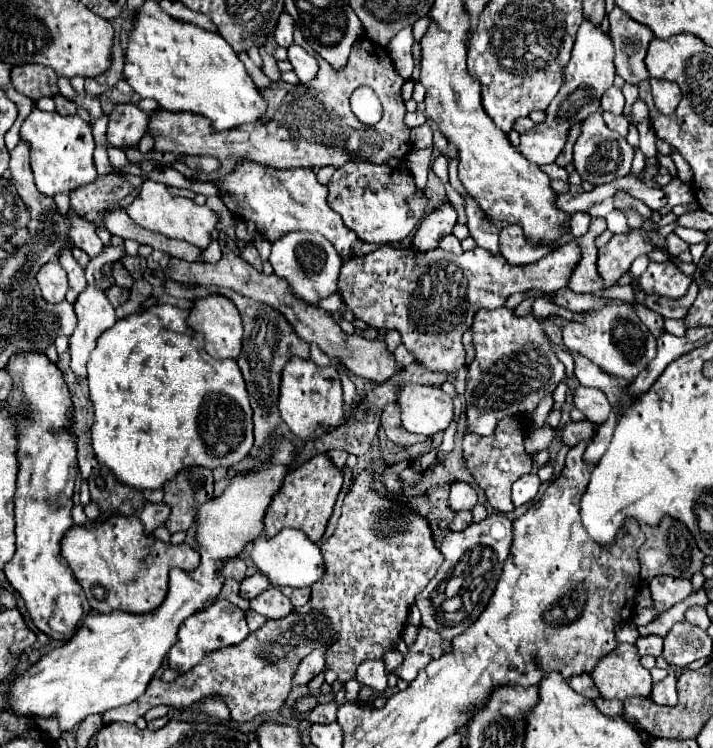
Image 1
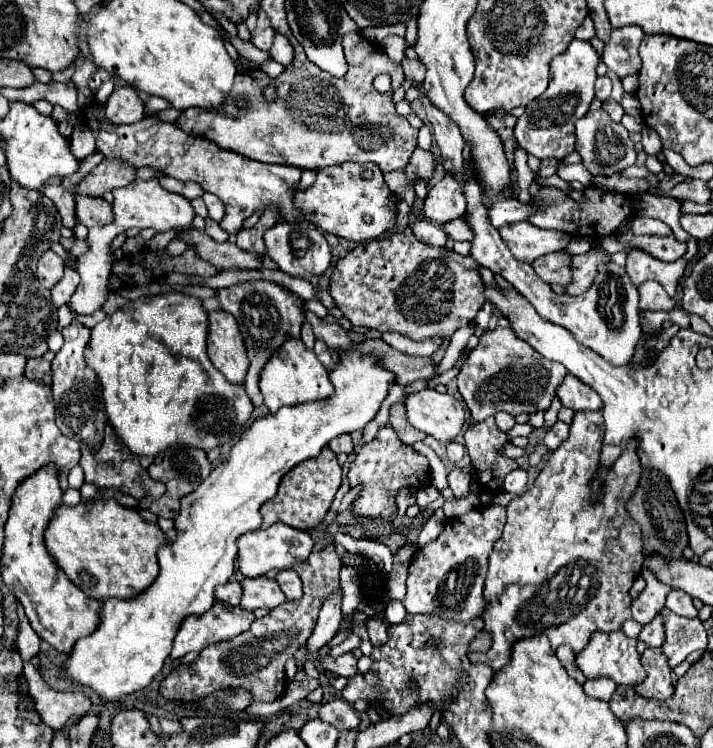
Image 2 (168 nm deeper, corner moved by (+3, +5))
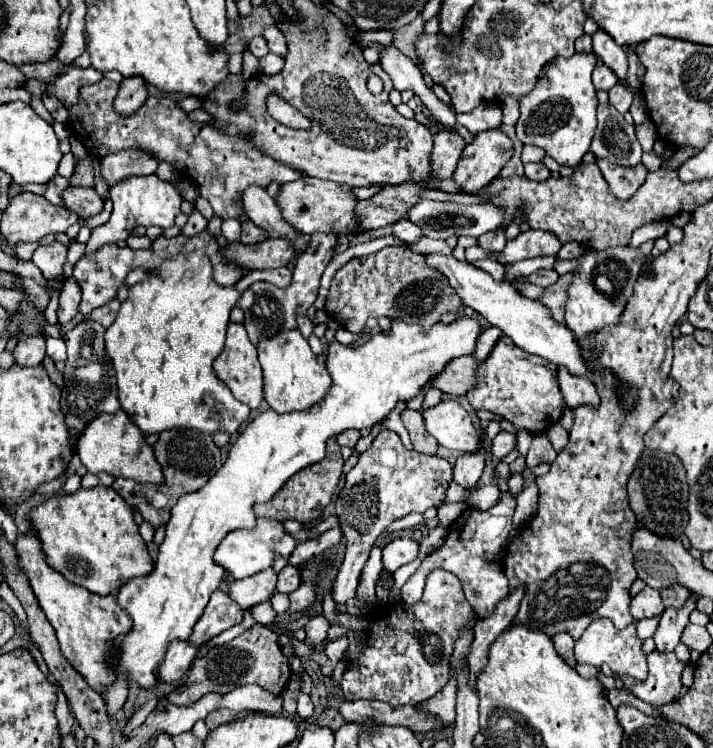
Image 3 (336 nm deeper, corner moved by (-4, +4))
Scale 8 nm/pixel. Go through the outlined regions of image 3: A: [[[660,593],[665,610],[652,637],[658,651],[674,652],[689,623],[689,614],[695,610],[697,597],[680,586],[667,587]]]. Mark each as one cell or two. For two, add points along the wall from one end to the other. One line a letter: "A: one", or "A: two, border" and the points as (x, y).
A: two, border (693, 595), (680, 608), (665, 608)

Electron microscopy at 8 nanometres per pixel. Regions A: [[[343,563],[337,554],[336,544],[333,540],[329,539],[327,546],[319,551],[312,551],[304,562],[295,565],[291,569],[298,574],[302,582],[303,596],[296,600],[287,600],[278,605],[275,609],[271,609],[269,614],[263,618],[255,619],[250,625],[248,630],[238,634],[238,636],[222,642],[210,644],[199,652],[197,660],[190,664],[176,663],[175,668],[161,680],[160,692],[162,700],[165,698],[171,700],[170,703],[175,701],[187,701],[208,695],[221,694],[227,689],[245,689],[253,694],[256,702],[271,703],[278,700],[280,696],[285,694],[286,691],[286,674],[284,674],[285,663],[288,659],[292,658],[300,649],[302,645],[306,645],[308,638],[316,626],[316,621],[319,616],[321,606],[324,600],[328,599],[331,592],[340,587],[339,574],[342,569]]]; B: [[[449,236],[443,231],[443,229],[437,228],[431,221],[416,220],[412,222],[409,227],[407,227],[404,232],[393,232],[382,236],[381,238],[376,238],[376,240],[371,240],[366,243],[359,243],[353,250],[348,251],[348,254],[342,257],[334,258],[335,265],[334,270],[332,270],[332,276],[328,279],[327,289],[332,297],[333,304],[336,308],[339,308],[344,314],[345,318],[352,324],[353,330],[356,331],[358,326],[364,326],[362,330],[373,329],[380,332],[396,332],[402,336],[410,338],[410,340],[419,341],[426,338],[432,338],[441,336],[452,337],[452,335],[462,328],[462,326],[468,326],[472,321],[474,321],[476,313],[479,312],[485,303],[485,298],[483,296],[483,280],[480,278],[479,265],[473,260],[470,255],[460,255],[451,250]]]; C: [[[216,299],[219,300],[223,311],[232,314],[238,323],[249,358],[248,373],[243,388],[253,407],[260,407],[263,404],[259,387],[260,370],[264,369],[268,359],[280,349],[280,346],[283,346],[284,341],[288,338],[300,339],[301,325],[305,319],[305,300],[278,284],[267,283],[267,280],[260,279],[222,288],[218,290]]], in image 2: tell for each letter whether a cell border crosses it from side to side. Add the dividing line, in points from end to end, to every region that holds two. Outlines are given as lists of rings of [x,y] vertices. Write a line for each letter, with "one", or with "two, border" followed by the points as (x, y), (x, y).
A: one
B: two, border (409, 226), (411, 232), (420, 241), (429, 245), (449, 246)
C: one

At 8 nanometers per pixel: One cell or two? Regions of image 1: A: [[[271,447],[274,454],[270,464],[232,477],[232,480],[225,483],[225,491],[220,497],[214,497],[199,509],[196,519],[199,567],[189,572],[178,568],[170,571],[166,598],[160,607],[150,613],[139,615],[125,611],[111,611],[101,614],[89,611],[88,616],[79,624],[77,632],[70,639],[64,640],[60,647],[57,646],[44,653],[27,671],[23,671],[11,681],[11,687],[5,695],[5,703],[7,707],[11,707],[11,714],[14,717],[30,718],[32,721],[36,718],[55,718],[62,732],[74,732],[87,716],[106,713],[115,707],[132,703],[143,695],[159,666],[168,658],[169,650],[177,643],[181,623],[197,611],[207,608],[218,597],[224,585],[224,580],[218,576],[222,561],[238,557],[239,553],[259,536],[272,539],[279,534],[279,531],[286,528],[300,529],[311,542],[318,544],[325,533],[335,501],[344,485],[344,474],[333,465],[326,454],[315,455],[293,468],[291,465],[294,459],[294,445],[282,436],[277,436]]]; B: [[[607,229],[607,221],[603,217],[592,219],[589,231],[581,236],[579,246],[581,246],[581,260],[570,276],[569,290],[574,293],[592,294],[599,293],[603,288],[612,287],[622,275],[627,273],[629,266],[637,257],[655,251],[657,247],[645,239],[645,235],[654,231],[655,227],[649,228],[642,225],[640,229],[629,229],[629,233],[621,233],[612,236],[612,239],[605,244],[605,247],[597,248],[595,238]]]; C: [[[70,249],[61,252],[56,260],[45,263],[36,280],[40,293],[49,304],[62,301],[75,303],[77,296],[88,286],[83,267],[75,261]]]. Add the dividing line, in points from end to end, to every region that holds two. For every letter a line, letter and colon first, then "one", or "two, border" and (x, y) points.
A: two, border (291, 466), (285, 472), (278, 490), (271, 497), (266, 507), (262, 519), (262, 535)
B: two, border (598, 248), (596, 268), (604, 287)
C: two, border (57, 259), (67, 278), (67, 290), (64, 297), (66, 300)

